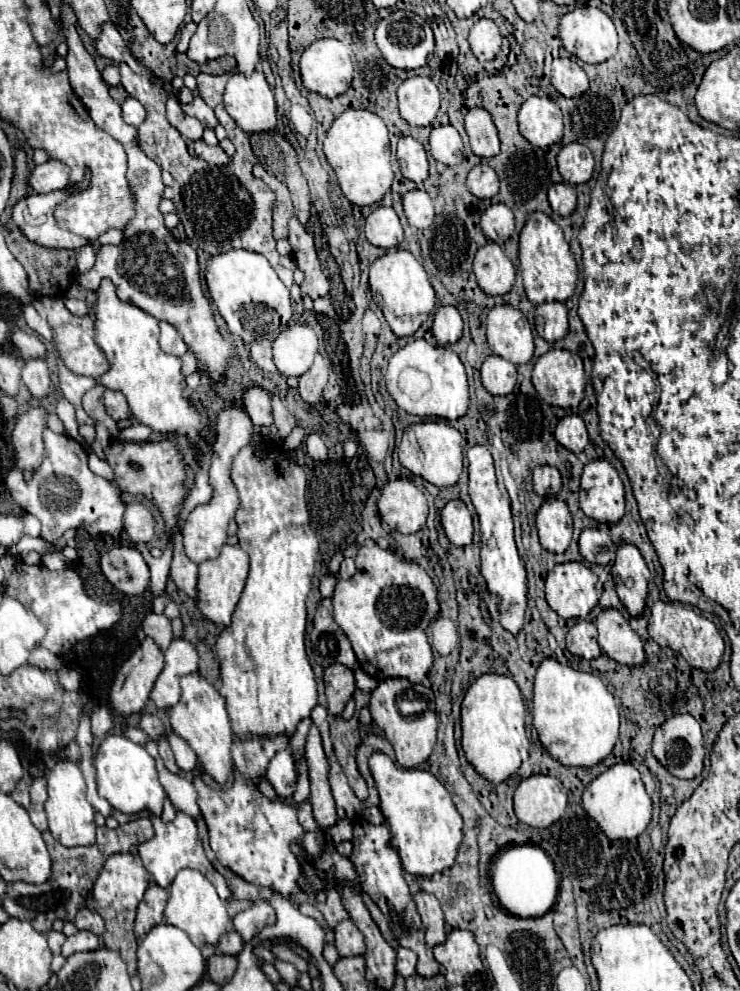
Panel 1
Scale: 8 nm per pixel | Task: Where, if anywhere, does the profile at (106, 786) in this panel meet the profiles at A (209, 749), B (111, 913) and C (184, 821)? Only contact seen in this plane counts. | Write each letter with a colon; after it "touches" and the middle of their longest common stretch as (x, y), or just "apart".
A: apart
B: apart
C: touches (154, 813)

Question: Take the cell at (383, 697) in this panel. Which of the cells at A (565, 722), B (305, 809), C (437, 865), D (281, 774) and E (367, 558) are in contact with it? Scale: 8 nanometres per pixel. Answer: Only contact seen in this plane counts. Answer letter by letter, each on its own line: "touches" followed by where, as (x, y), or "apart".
A: apart
B: apart
C: touches (404, 766)
D: apart
E: touches (400, 677)

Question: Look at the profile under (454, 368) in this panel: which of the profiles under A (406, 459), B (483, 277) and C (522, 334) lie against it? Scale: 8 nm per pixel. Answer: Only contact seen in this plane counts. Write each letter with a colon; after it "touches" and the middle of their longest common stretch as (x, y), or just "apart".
A: touches (442, 419)
B: apart
C: apart

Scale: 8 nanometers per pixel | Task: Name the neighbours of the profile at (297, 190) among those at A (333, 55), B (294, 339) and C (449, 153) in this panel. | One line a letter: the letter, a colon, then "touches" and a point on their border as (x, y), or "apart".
A: apart
B: apart
C: apart

